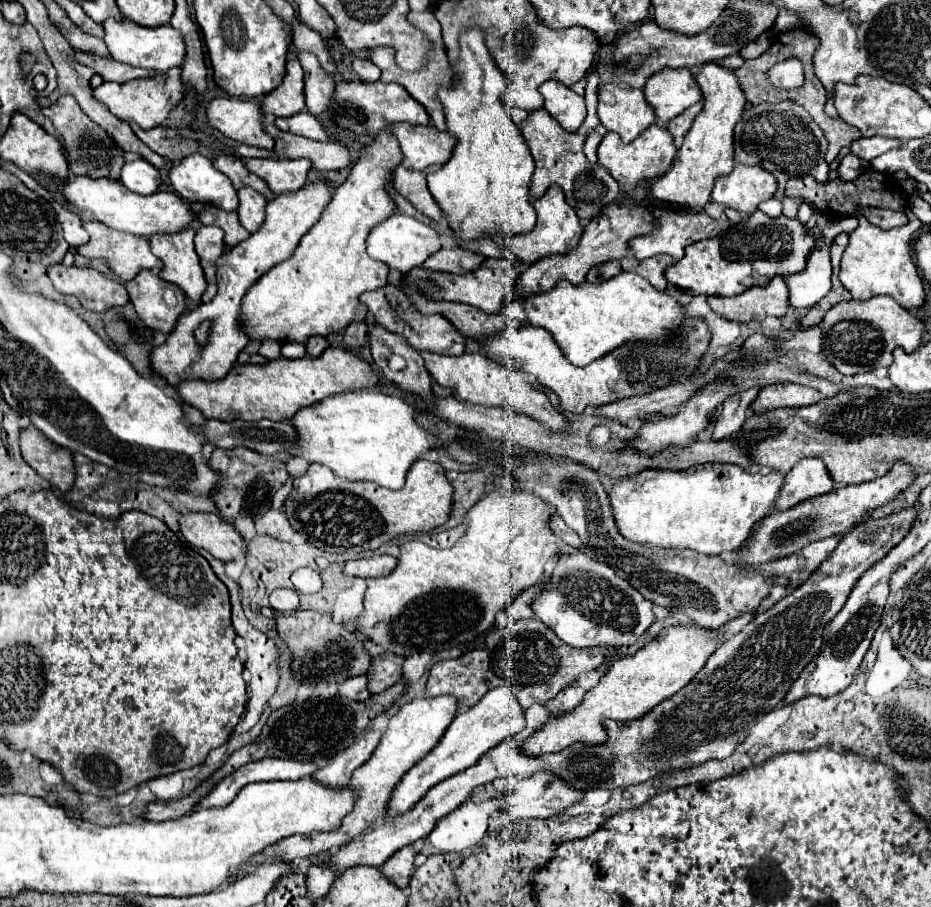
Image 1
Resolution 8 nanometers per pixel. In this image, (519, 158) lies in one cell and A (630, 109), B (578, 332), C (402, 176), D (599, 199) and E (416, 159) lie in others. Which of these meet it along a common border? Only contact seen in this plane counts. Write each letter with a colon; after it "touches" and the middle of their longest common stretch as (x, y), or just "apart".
A: apart
B: apart
C: touches (434, 198)
D: touches (533, 162)
E: touches (453, 147)

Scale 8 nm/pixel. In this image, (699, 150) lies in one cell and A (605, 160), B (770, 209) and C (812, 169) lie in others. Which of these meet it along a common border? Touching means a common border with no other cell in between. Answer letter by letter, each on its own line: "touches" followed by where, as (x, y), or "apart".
A: touches (668, 170)
B: apart
C: touches (733, 136)

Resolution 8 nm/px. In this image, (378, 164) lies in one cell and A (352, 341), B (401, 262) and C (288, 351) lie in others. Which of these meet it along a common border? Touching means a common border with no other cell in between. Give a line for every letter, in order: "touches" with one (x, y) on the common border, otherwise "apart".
A: touches (355, 321)
B: touches (366, 242)
C: touches (294, 341)

